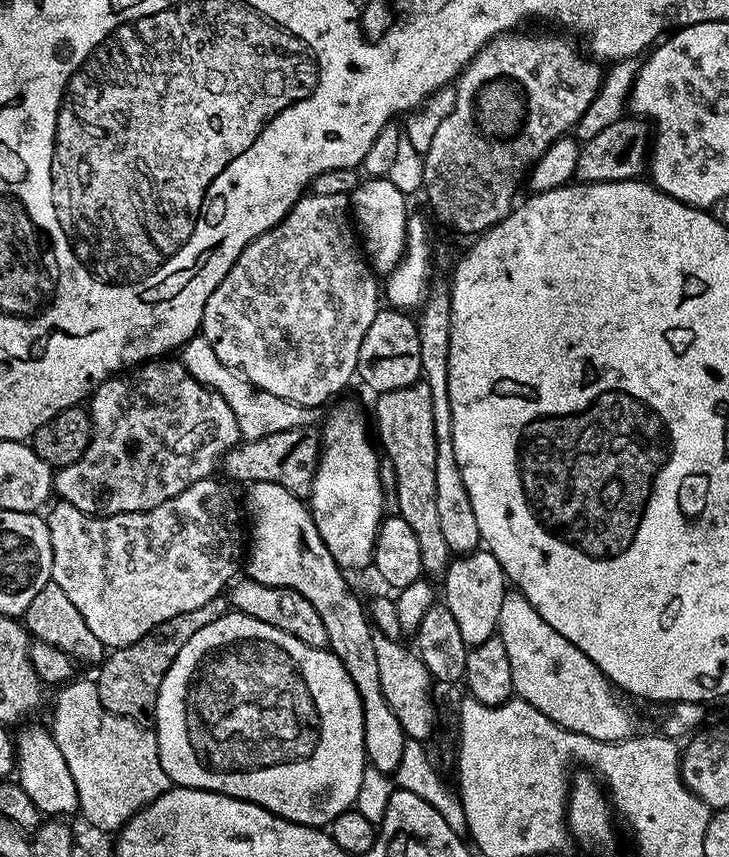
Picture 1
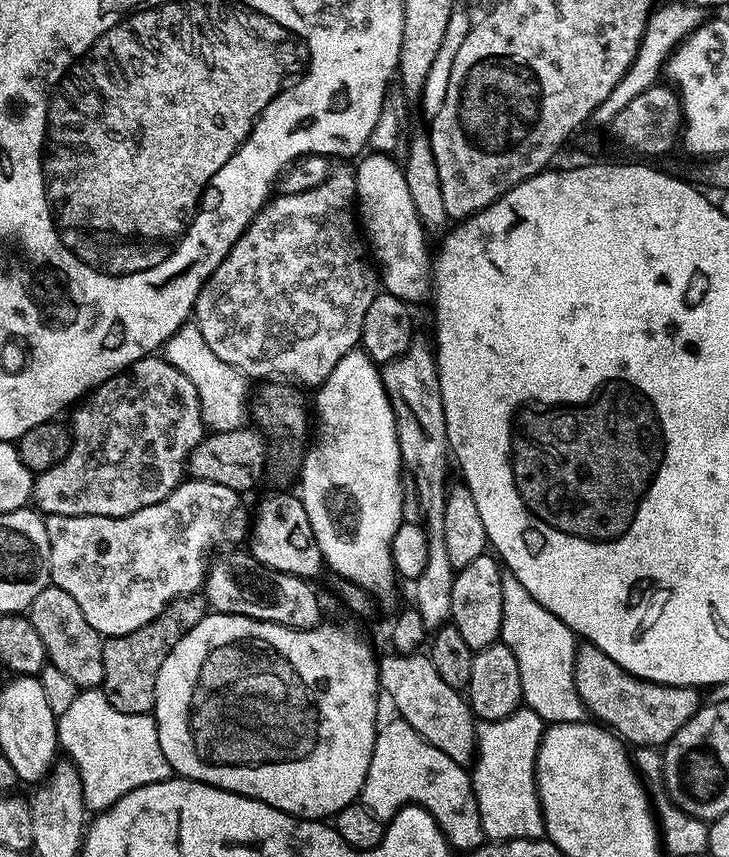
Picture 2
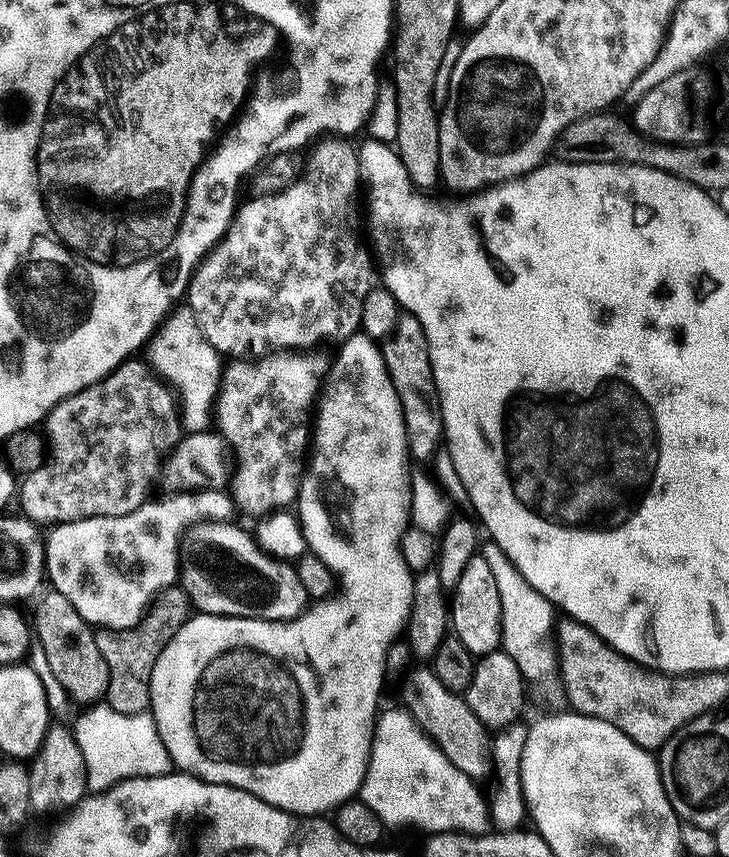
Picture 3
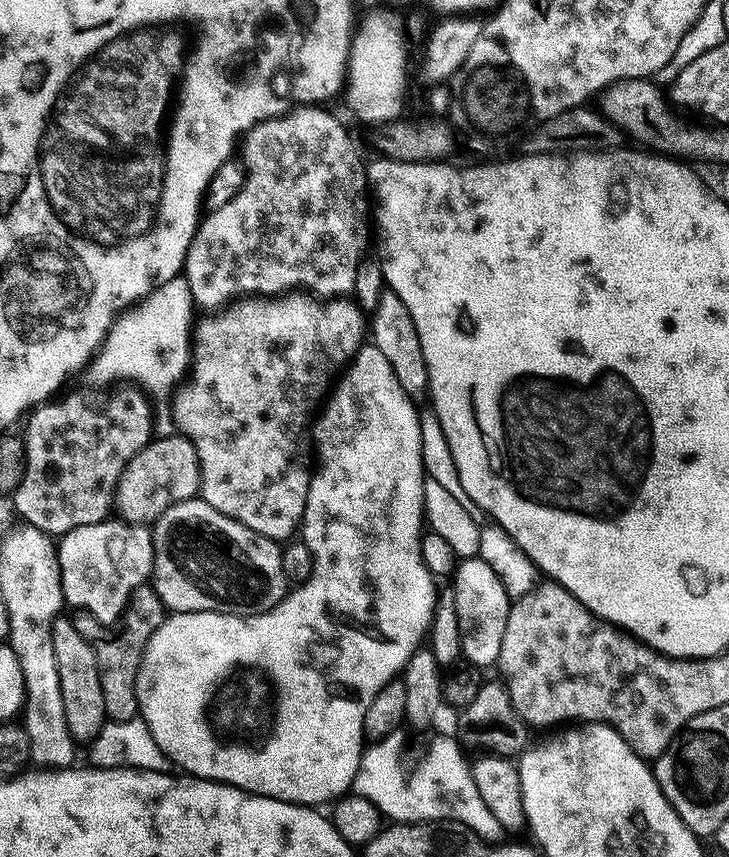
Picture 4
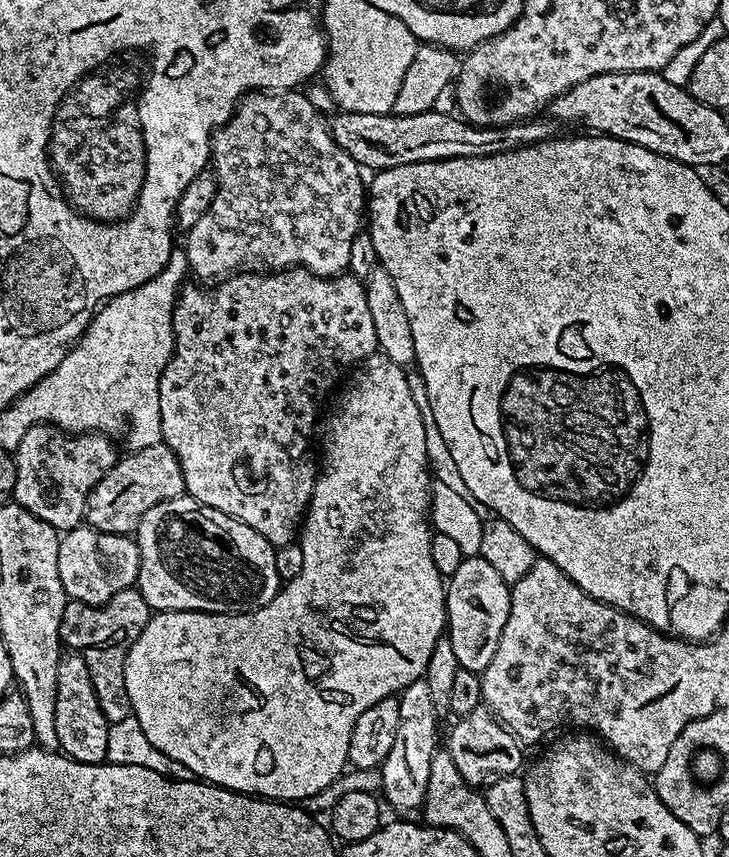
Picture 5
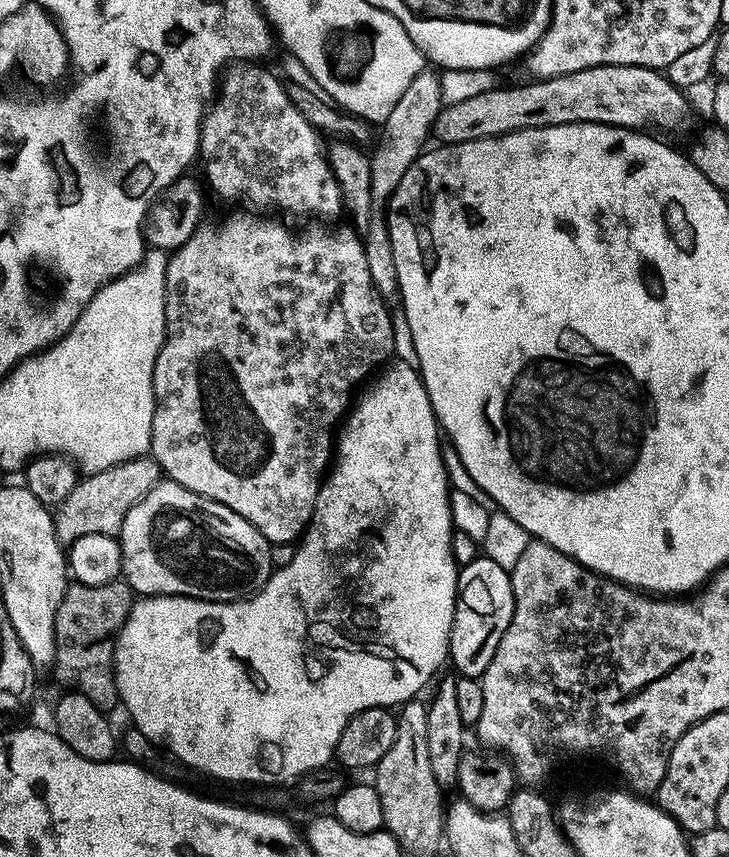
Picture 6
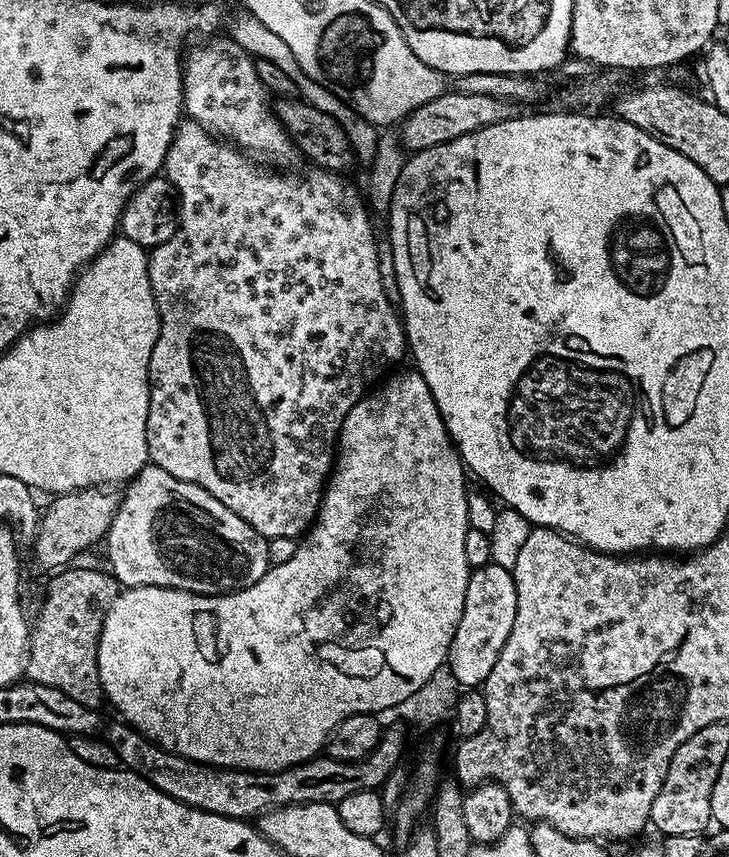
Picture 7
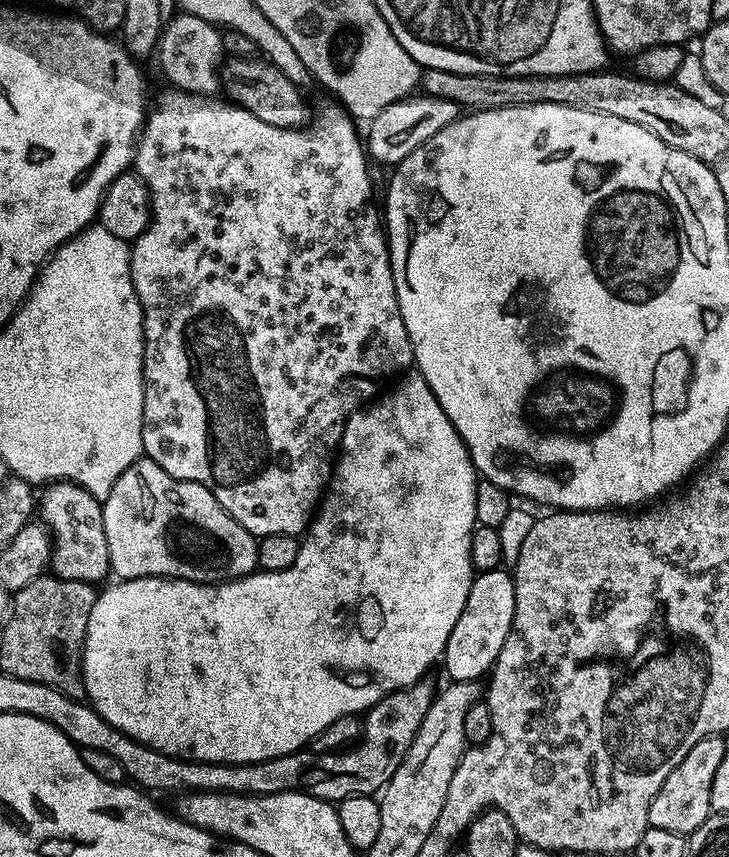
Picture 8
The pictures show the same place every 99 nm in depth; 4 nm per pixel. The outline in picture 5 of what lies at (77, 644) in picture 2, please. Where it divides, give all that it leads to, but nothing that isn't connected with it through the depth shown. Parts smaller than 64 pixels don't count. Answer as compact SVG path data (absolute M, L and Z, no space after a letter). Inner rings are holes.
M64 650L56 667L56 701L54 702L54 730L58 730L59 751L83 764L103 764L107 761L109 722L98 706L90 670L79 652Z

